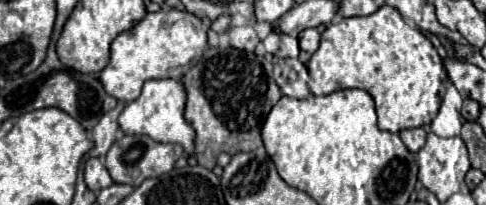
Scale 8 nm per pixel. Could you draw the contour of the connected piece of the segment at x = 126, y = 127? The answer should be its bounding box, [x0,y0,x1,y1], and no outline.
[119,80,195,156]

